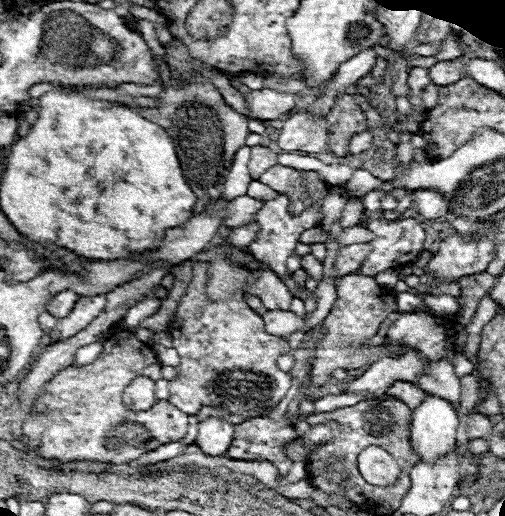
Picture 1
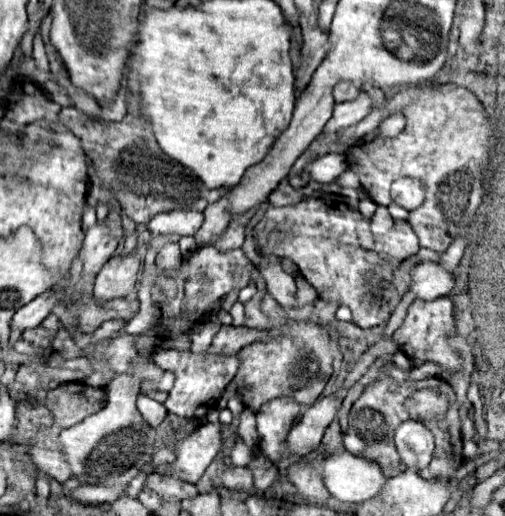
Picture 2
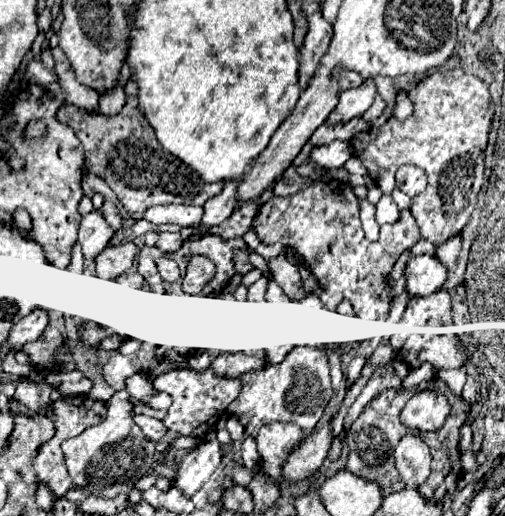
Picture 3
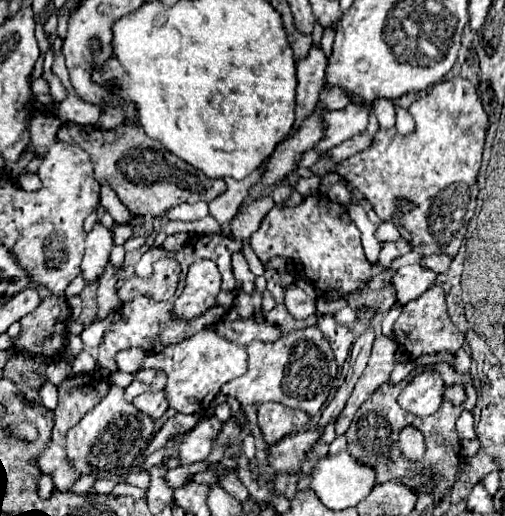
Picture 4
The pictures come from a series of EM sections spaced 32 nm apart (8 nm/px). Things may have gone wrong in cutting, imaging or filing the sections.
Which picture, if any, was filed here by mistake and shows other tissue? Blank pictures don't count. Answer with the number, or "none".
none

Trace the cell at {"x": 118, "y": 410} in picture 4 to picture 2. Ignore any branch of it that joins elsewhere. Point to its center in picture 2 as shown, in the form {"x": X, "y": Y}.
{"x": 111, "y": 448}

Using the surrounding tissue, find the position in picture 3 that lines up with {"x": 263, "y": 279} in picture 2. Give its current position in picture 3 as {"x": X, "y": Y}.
{"x": 267, "y": 266}

